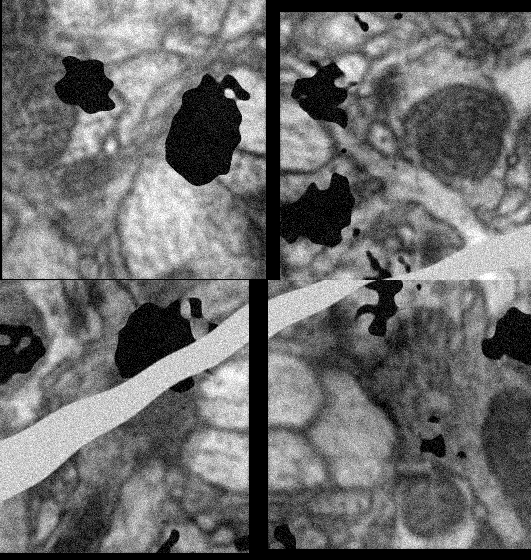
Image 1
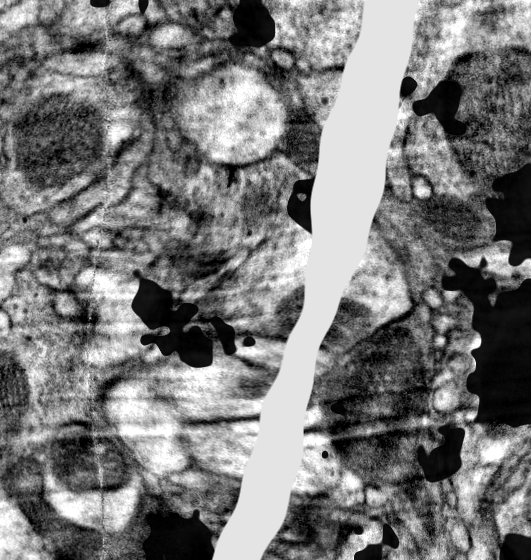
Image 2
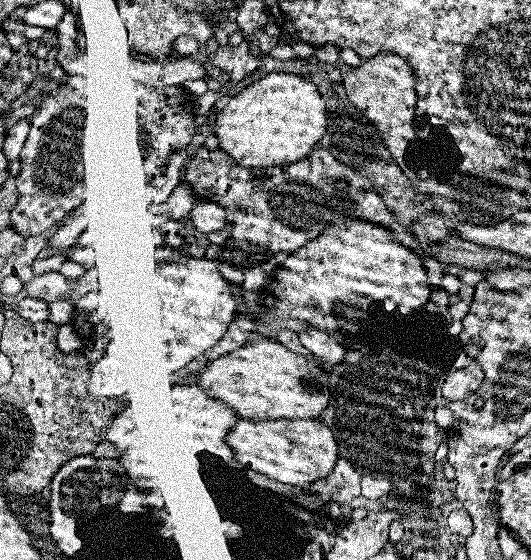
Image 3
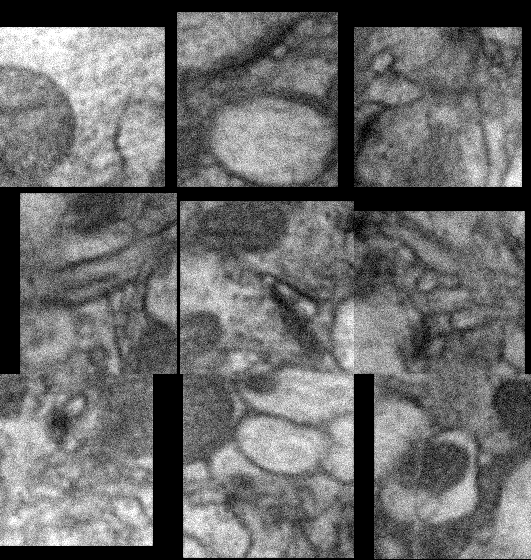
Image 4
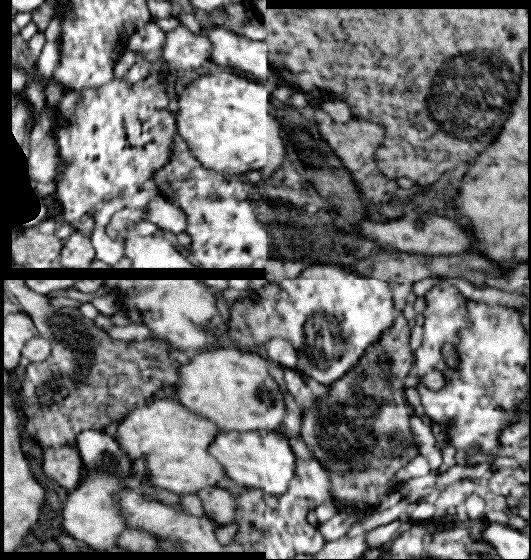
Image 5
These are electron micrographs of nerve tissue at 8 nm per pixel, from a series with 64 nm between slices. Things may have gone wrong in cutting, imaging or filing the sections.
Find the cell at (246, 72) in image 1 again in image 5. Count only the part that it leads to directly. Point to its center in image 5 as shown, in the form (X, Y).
(235, 125)

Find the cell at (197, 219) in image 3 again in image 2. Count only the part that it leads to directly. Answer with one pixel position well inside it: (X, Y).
(182, 228)

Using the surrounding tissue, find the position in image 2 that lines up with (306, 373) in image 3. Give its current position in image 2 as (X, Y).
(236, 379)

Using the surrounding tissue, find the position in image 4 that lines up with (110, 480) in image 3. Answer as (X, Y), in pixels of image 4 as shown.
(412, 459)

